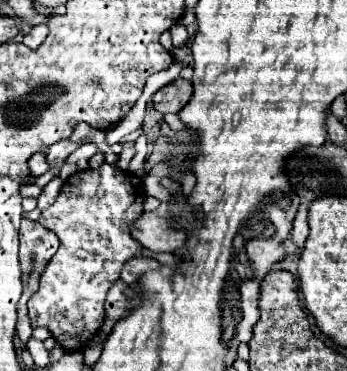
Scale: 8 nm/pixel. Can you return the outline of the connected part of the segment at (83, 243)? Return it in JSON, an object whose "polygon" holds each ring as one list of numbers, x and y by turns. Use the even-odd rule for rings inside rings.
{"polygon":[[102,163,98,169,74,173,54,205,42,211,40,223,58,235,60,247,46,265,38,293,28,301,28,311,32,325,48,327,66,351,84,349,96,335,104,319,108,289,120,279,122,265,142,253,128,233,128,225,140,217,144,199,144,185,134,173]]}

